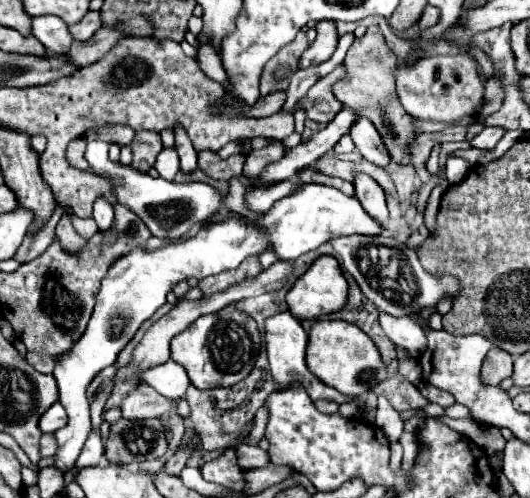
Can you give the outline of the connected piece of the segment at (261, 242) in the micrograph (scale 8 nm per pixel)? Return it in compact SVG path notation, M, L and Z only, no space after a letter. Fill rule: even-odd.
M305 183L301 187L297 187L295 193L279 199L273 203L273 207L269 209L269 213L261 213L257 215L257 219L249 219L249 217L227 217L223 221L211 223L209 227L199 229L199 233L195 237L189 237L185 241L179 243L169 243L165 247L159 247L155 251L147 251L147 249L131 249L127 255L119 257L107 271L105 279L101 281L101 289L97 293L97 303L95 303L95 311L91 315L91 321L87 325L87 331L83 333L83 337L73 345L73 349L65 355L61 355L57 359L55 365L55 379L59 381L59 403L65 407L67 415L69 415L69 425L65 429L59 429L55 433L57 437L57 453L55 453L55 463L53 467L59 469L63 475L71 469L75 469L75 461L83 449L85 437L89 435L89 401L85 397L85 389L89 385L89 381L105 367L113 365L121 353L121 349L133 339L133 335L137 333L137 329L141 327L143 321L147 321L149 317L153 317L153 313L165 303L165 297L169 291L173 291L173 287L181 281L187 281L191 277L195 277L197 281L209 277L209 275L217 275L221 271L227 269L237 269L247 257L257 257L265 251L273 251L277 255L277 259L281 261L295 261L297 257L301 257L303 253L309 253L313 249L317 249L323 243L329 243L331 239L337 237L345 237L345 235L379 235L381 233L381 225L377 225L367 213L363 213L361 203L357 201L357 197L347 197L343 195L339 189L327 187L327 185L315 185L315 183ZM115 317L125 317L121 325L115 325Z

